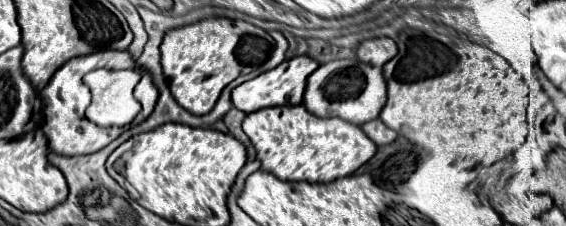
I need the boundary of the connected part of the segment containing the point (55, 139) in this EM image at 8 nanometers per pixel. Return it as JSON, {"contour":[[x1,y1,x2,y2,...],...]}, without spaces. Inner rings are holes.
{"contour":[[97,51,87,57,75,57,75,59,67,61,61,69,57,69,55,75,51,77,51,81,47,83,47,87,41,91,41,99,43,99,41,131,45,133,51,151,55,151,59,155,87,155,87,153,95,153,95,151,103,149,117,135,121,135,123,129,117,129,117,127,103,129,85,117,85,109,91,103,91,92,87,86,83,86,83,75,93,69,99,69,99,67,105,67,111,71,129,69,129,67,135,67,135,61,131,59,129,51]]}

